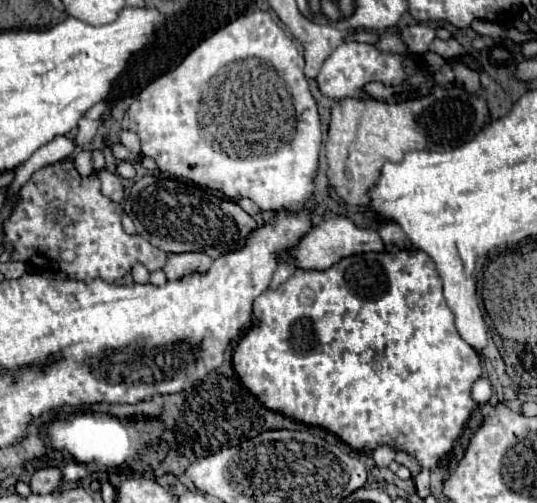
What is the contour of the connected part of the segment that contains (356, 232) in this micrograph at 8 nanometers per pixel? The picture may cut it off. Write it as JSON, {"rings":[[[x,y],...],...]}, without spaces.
{"rings":[[[332,216],[322,220],[310,232],[306,232],[300,238],[300,242],[286,252],[284,260],[292,262],[296,268],[302,268],[302,270],[328,270],[328,266],[334,266],[336,262],[340,262],[340,258],[346,258],[352,254],[364,254],[364,252],[382,252],[382,250],[384,250],[384,242],[380,240],[376,230],[358,228],[348,218]]]}

